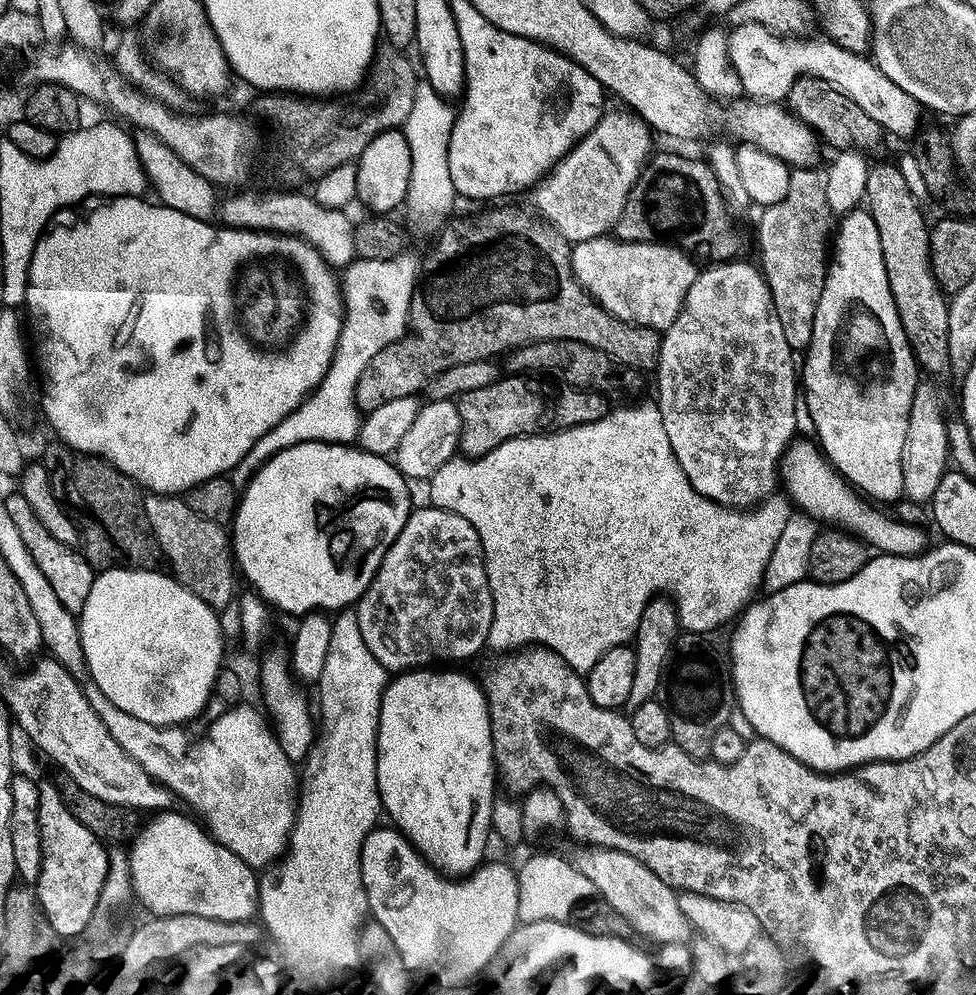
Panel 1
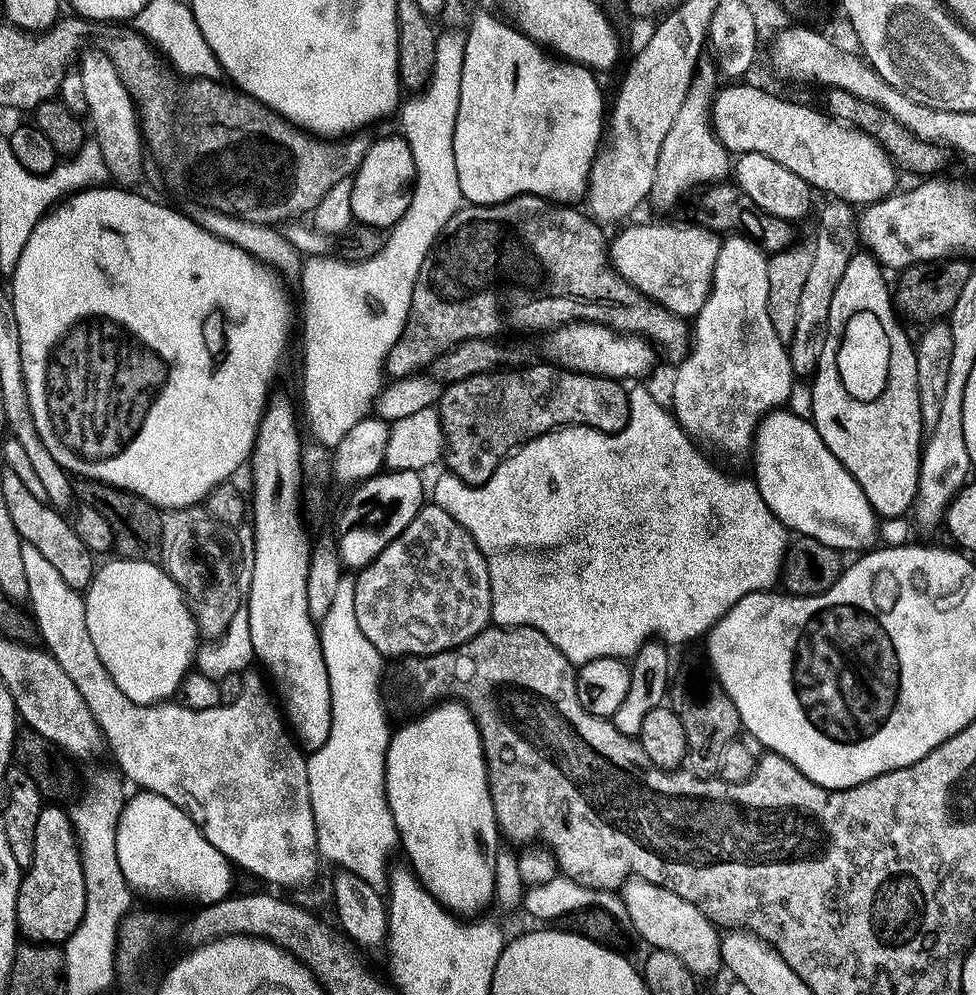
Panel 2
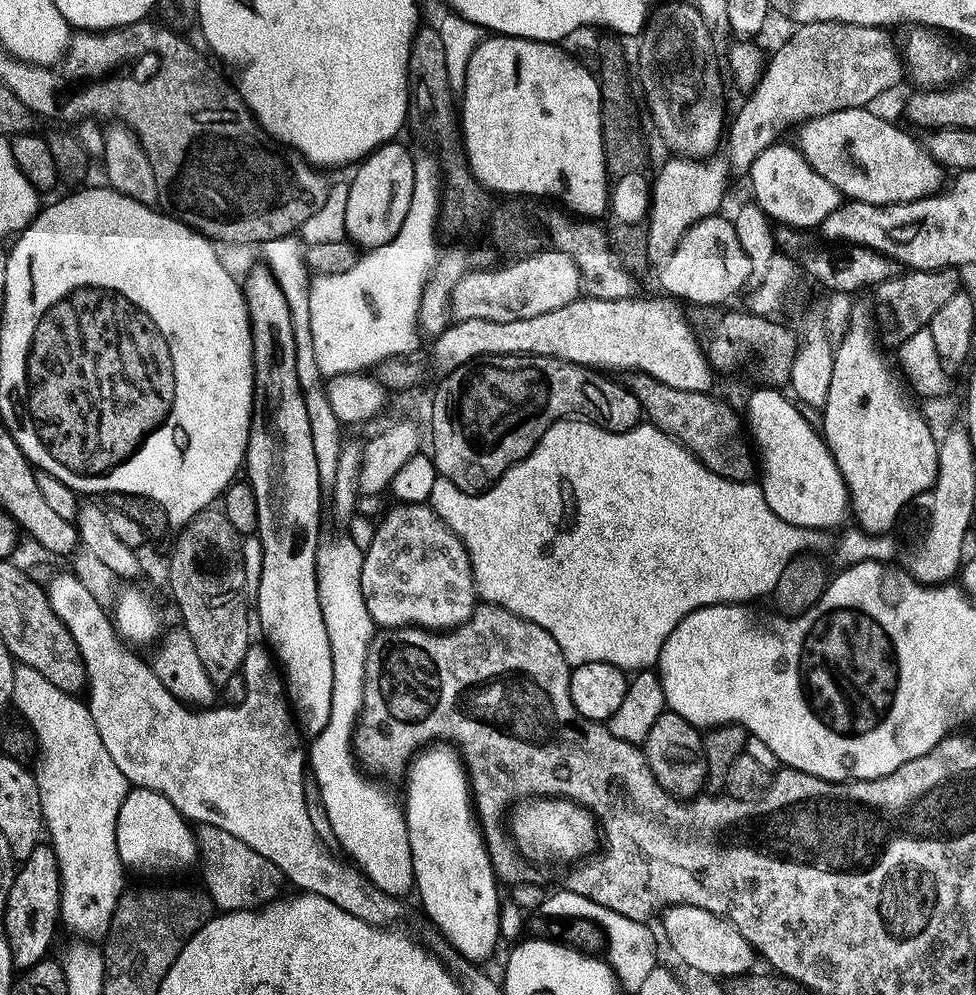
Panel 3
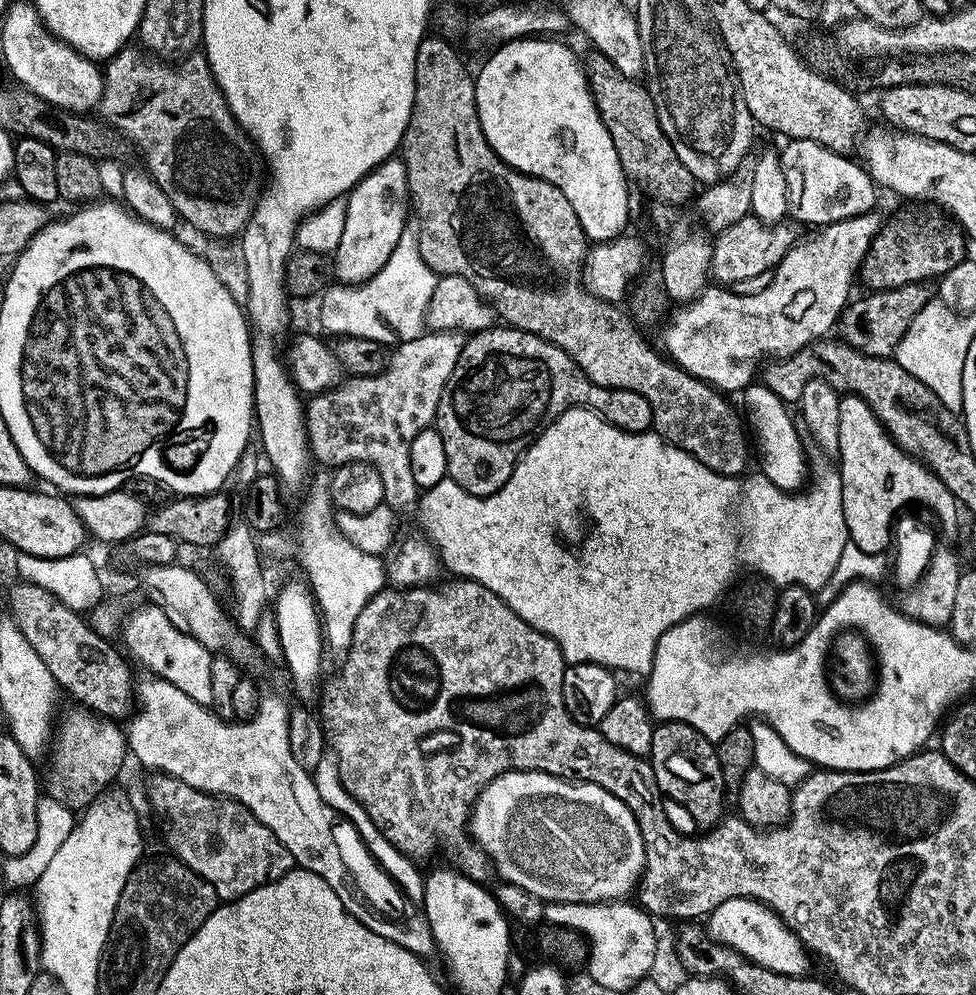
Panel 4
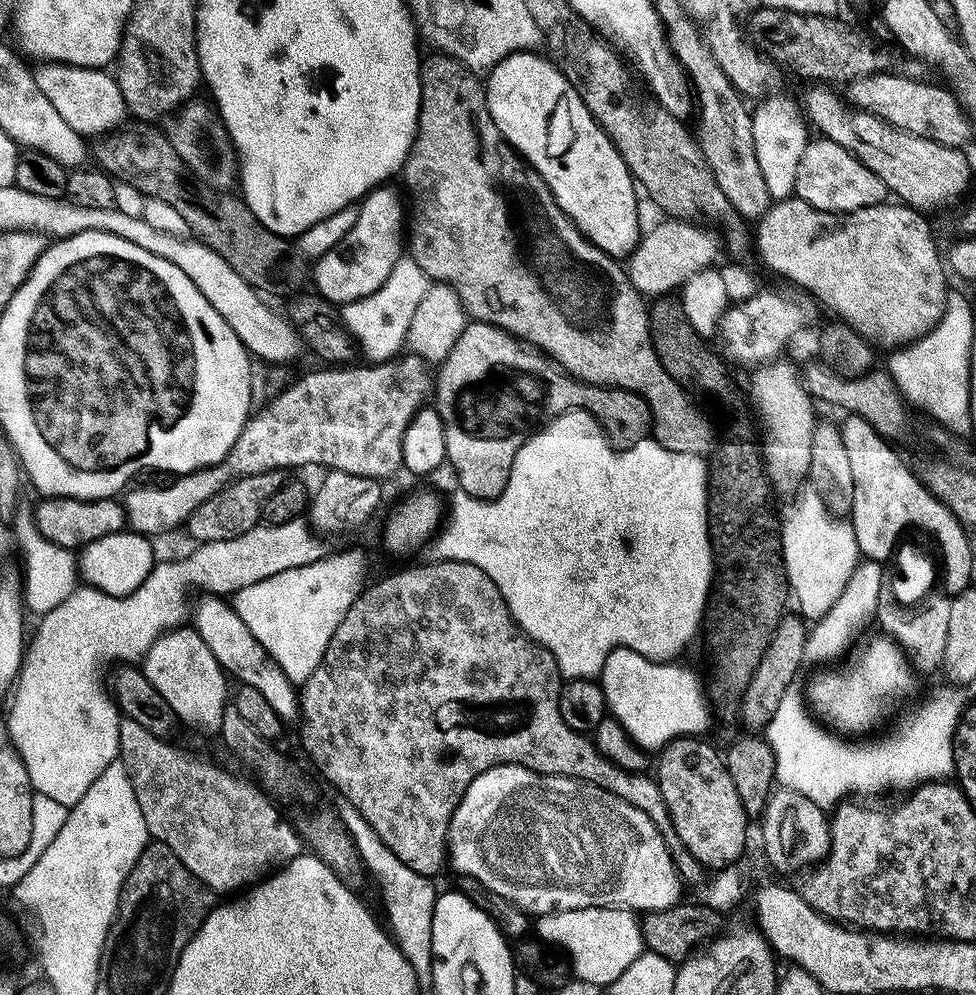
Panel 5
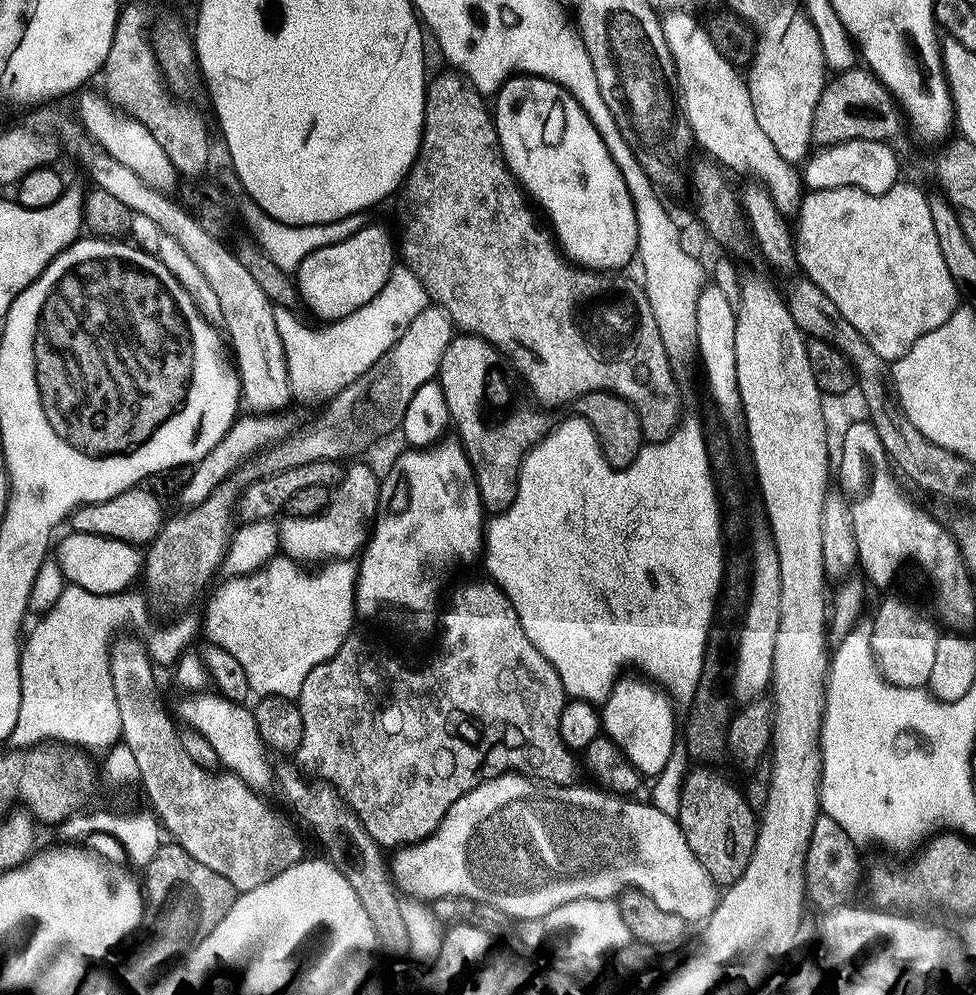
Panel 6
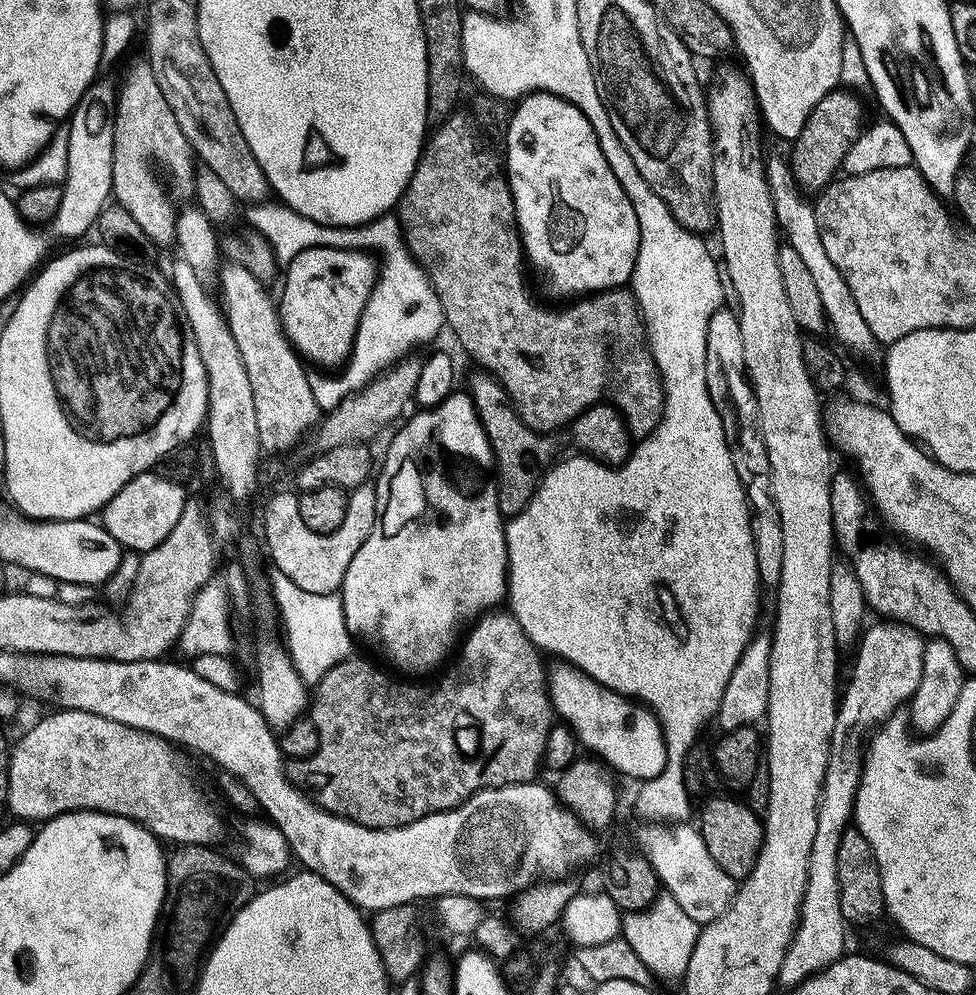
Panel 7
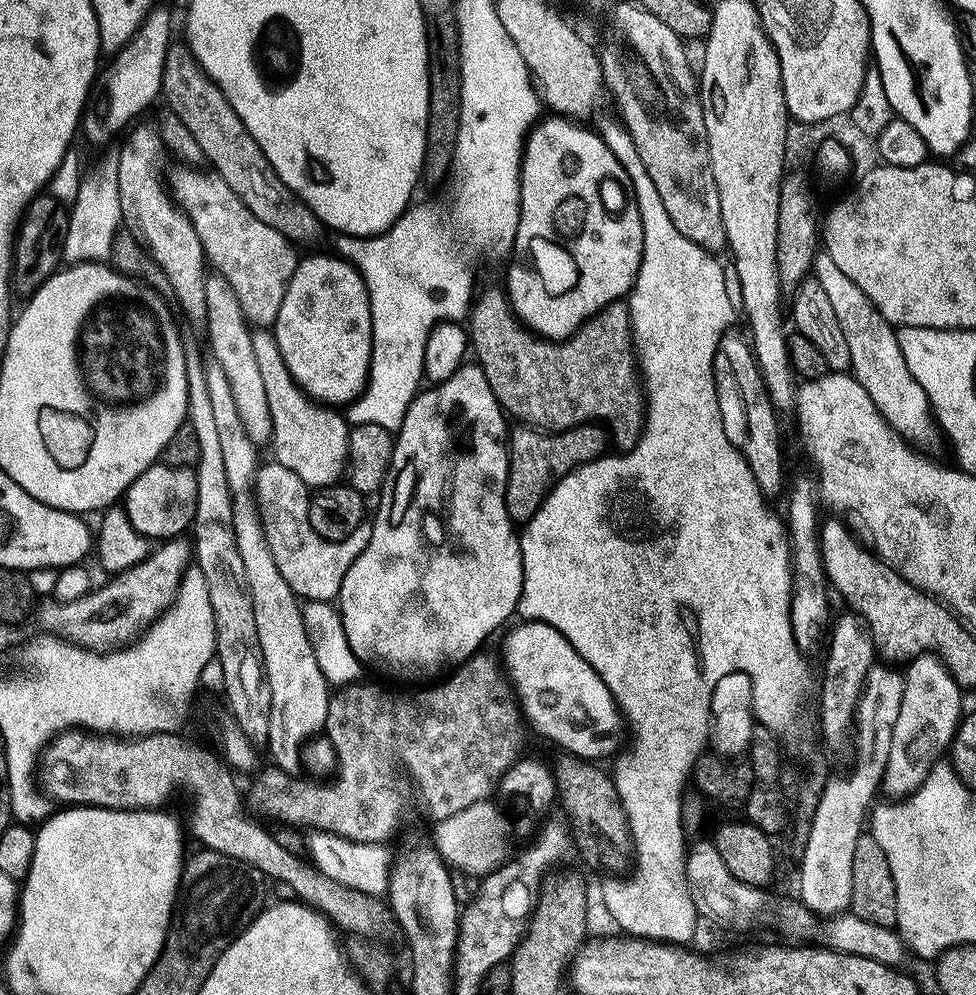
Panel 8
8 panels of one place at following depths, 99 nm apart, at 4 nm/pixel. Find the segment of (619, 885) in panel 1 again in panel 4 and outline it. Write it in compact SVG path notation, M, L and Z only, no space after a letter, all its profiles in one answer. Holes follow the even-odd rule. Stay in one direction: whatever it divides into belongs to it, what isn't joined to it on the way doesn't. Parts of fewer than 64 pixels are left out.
M730 898L708 913L706 923L712 939L719 940L725 948L740 952L745 959L751 960L760 968L769 968L778 974L792 976L803 976L809 971L808 949L767 904L746 898Z

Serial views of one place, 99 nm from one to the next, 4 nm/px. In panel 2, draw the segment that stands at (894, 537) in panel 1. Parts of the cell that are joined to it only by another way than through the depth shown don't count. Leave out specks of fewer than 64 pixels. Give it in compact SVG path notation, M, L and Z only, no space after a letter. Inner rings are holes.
M773 410L761 420L756 427L754 437L754 453L756 452L756 476L754 483L762 494L766 506L784 523L785 529L796 531L800 536L818 538L826 546L835 548L841 554L860 554L871 549L878 540L878 517L870 506L866 494L862 494L862 486L834 458L834 454L822 442L816 425L811 419L799 416L788 410Z

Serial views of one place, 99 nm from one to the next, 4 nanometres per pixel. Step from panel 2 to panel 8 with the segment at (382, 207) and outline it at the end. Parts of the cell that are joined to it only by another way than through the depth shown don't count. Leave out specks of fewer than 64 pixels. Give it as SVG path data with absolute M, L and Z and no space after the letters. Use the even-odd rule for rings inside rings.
M339 255L332 256L308 256L297 263L294 274L290 278L290 286L286 286L286 298L282 298L282 310L278 310L278 318L274 325L274 335L277 340L278 349L282 354L282 359L286 364L286 369L293 376L293 381L304 391L305 395L312 400L327 406L347 406L364 391L368 385L368 371L372 361L372 311L368 301L368 287L364 285L364 280L360 276L359 270L347 260Z

